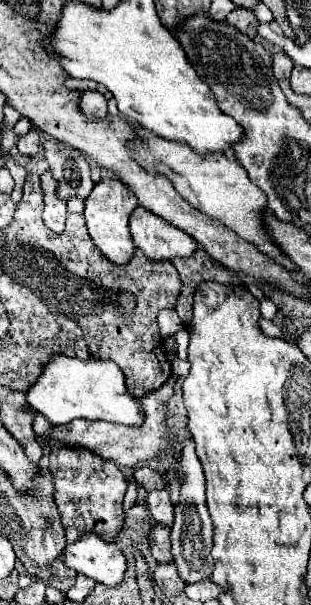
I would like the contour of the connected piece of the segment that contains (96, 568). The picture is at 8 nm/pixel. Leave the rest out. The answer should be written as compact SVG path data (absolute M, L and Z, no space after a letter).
M94 534L82 536L82 540L68 544L62 560L78 574L84 574L106 586L116 586L126 572L126 558L122 550L114 542L106 544Z

